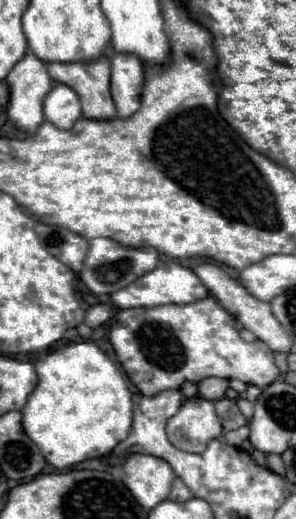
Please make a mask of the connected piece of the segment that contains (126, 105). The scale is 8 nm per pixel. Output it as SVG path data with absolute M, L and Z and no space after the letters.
M116 54L110 62L110 92L120 118L132 116L138 108L140 88L144 82L144 70L140 58L134 54Z

